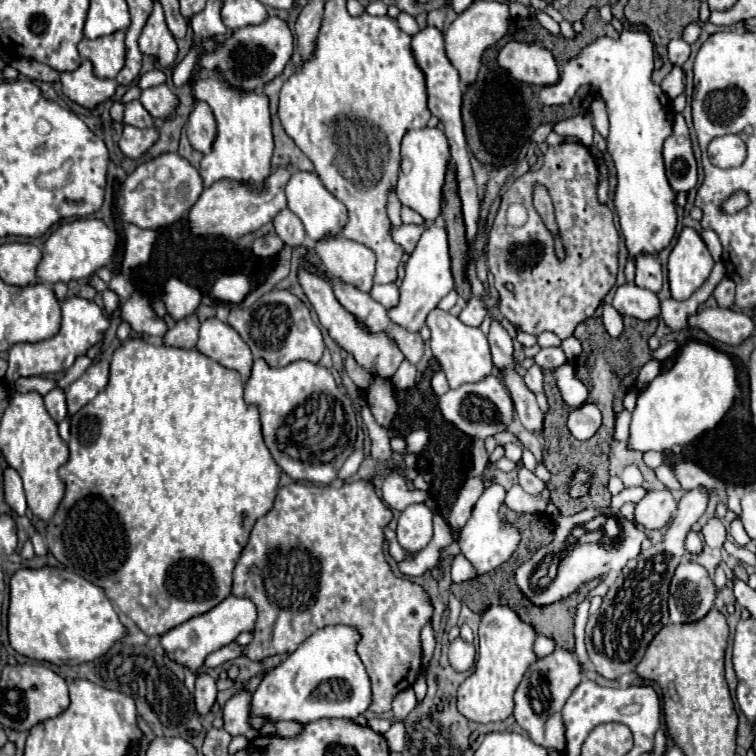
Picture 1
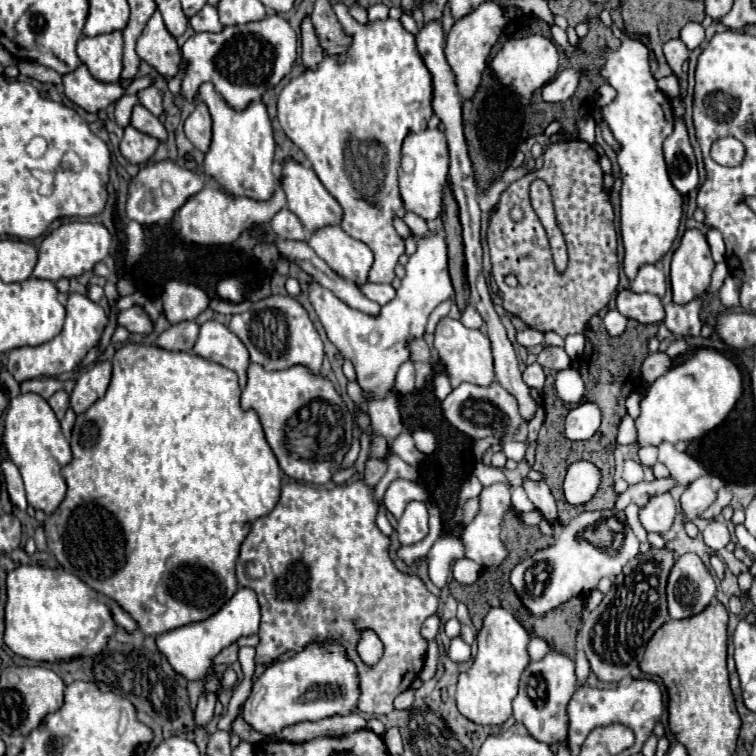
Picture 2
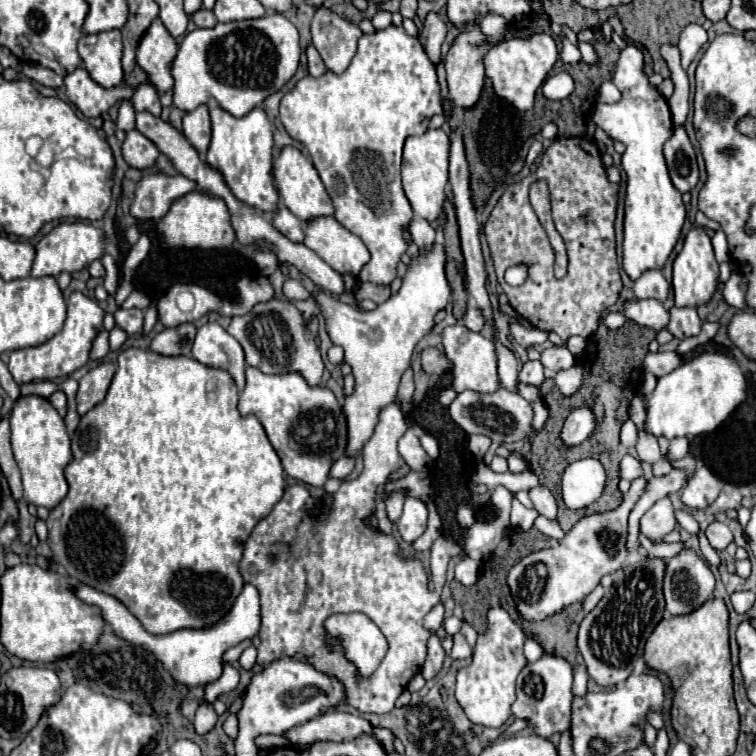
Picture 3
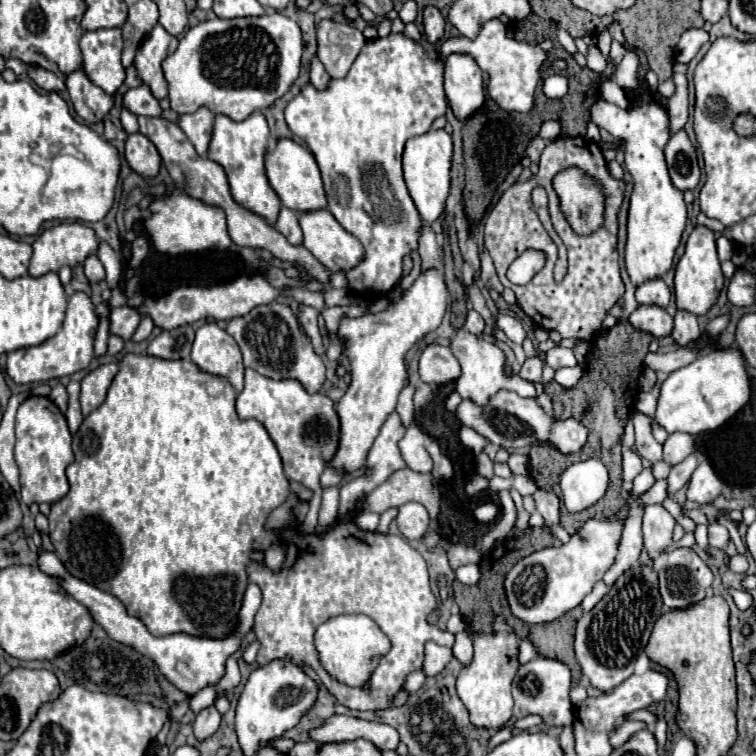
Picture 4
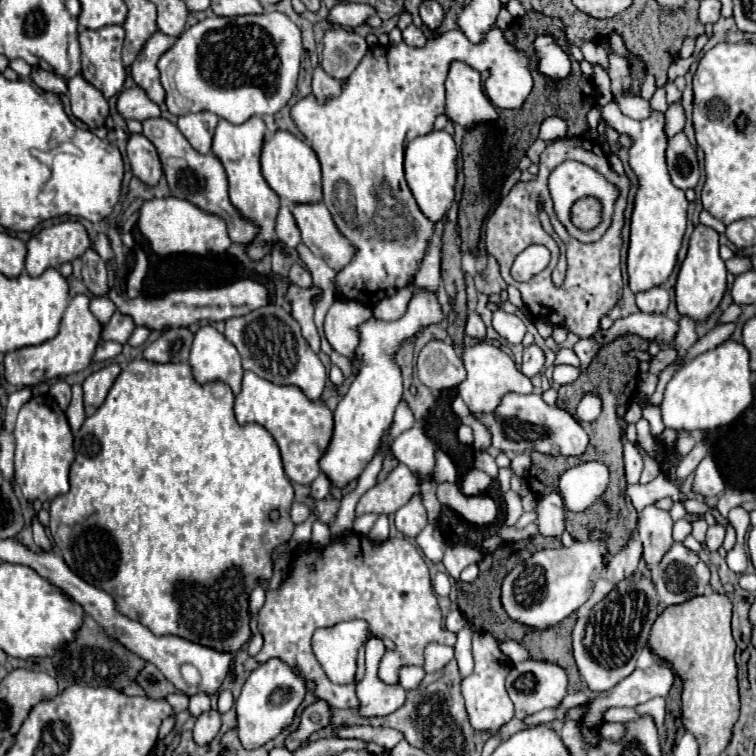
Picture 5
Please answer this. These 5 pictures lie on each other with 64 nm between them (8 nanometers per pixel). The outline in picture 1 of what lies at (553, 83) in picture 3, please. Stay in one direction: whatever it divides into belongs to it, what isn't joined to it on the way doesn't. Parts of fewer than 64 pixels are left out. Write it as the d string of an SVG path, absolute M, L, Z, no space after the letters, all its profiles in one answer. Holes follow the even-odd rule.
M622 30L618 40L600 36L594 42L586 44L574 58L566 60L562 66L562 76L558 84L554 86L542 86L540 90L540 102L544 106L560 106L570 102L580 86L588 84L598 90L598 96L608 106L608 118L610 118L610 132L606 136L608 154L612 156L612 162L616 166L616 190L614 190L614 206L620 218L620 228L626 238L626 246L630 250L630 258L626 264L626 280L634 282L634 268L632 268L632 256L636 252L660 252L666 248L674 236L676 230L676 204L674 204L674 192L668 188L668 180L664 174L664 160L662 160L662 144L664 138L672 134L672 122L674 122L674 110L670 98L662 92L660 86L656 86L650 76L654 70L654 44L650 40L648 32L640 30Z

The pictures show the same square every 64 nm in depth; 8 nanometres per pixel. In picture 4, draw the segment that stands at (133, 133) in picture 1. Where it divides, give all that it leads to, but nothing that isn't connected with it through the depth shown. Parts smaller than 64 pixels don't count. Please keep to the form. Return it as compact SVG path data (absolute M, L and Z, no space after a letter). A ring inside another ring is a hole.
M140 132L128 136L124 156L130 168L142 176L156 176L160 170L160 154L156 146Z

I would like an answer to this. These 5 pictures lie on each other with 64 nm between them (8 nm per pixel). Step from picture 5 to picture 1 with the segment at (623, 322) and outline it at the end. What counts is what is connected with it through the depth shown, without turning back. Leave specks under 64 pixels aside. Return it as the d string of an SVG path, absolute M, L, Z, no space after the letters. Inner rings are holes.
M626 282L616 288L612 306L624 316L636 316L638 320L650 320L660 314L660 300L652 290L640 288L634 282Z

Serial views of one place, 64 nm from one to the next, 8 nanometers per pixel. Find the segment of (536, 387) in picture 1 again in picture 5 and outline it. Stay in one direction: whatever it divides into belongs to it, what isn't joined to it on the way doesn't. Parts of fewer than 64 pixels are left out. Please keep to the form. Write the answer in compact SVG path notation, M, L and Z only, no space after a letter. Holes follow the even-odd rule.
M532 344L530 348L524 350L524 362L522 362L522 374L532 378L542 374L544 370L544 352L542 348L538 348L536 344Z

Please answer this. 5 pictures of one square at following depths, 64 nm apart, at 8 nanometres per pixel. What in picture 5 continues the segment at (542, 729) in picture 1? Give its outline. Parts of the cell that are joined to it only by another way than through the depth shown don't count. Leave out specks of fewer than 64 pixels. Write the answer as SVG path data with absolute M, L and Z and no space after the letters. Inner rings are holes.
M530 658L526 662L520 662L520 664L512 666L512 672L508 674L508 680L506 680L506 688L508 688L508 694L514 702L516 718L522 720L522 718L526 718L534 712L540 712L544 708L558 708L562 698L566 696L568 676L566 676L566 670L558 664Z

